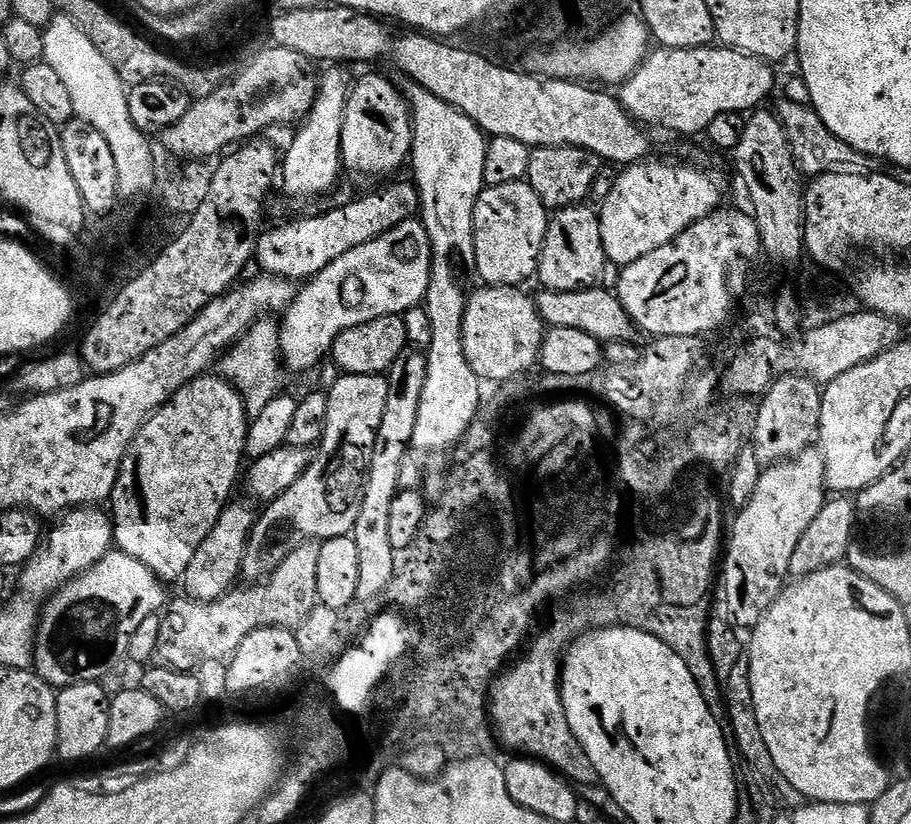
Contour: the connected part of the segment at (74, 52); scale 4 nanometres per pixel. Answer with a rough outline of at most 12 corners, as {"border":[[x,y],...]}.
{"border":[[69,16],[43,31],[43,63],[69,91],[74,118],[101,134],[128,180],[155,189],[149,137],[127,87]]}

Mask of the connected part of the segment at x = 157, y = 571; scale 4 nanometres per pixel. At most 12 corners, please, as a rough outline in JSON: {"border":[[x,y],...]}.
{"border":[[197,376],[145,420],[110,497],[115,547],[156,579],[228,500],[249,421]]}

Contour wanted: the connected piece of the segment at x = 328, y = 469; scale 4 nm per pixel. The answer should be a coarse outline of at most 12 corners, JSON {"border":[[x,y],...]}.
{"border":[[337,375],[308,468],[255,517],[239,579],[267,581],[362,510],[387,379]]}

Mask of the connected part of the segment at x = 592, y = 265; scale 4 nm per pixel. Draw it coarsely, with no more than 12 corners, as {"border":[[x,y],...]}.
{"border":[[595,207],[549,219],[538,280],[550,292],[597,287],[606,257]]}

